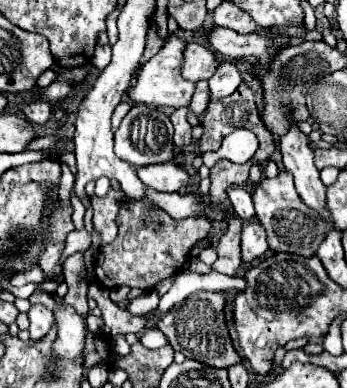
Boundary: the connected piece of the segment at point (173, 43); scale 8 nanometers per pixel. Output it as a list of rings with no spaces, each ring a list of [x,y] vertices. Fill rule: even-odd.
[[[170,35],[168,41],[162,45],[162,49],[148,61],[144,63],[138,73],[136,73],[136,83],[126,91],[128,99],[134,103],[142,105],[154,105],[154,107],[184,107],[192,99],[194,93],[194,83],[184,81],[180,75],[180,61],[182,61],[182,51],[184,51],[186,41],[182,41],[176,35]]]

